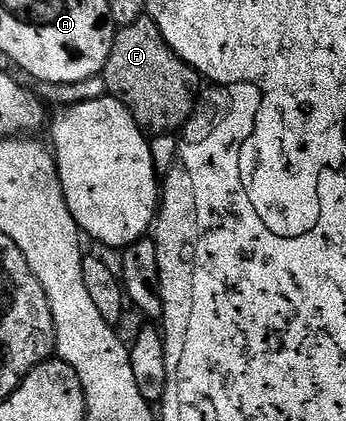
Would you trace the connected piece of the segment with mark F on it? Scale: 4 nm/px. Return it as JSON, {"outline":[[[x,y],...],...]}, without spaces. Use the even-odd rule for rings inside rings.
{"outline":[[[149,19],[138,20],[115,32],[108,63],[100,76],[106,80],[107,94],[124,103],[143,133],[154,137],[177,134],[194,114],[204,89],[203,78],[168,47],[160,27]]]}

